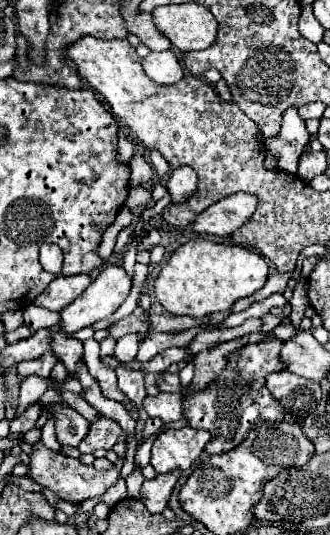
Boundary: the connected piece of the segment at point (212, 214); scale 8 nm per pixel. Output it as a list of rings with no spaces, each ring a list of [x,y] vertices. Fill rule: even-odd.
[[[236,193],[224,197],[196,217],[196,223],[192,223],[192,231],[216,237],[228,237],[240,225],[244,225],[248,217],[252,217],[256,207],[258,199],[248,193]]]

